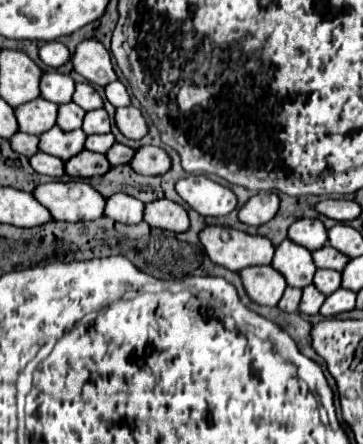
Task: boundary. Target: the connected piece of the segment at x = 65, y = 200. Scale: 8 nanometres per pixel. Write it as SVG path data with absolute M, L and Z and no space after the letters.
M48 182L36 186L32 194L54 220L96 220L104 212L104 198L86 182Z

